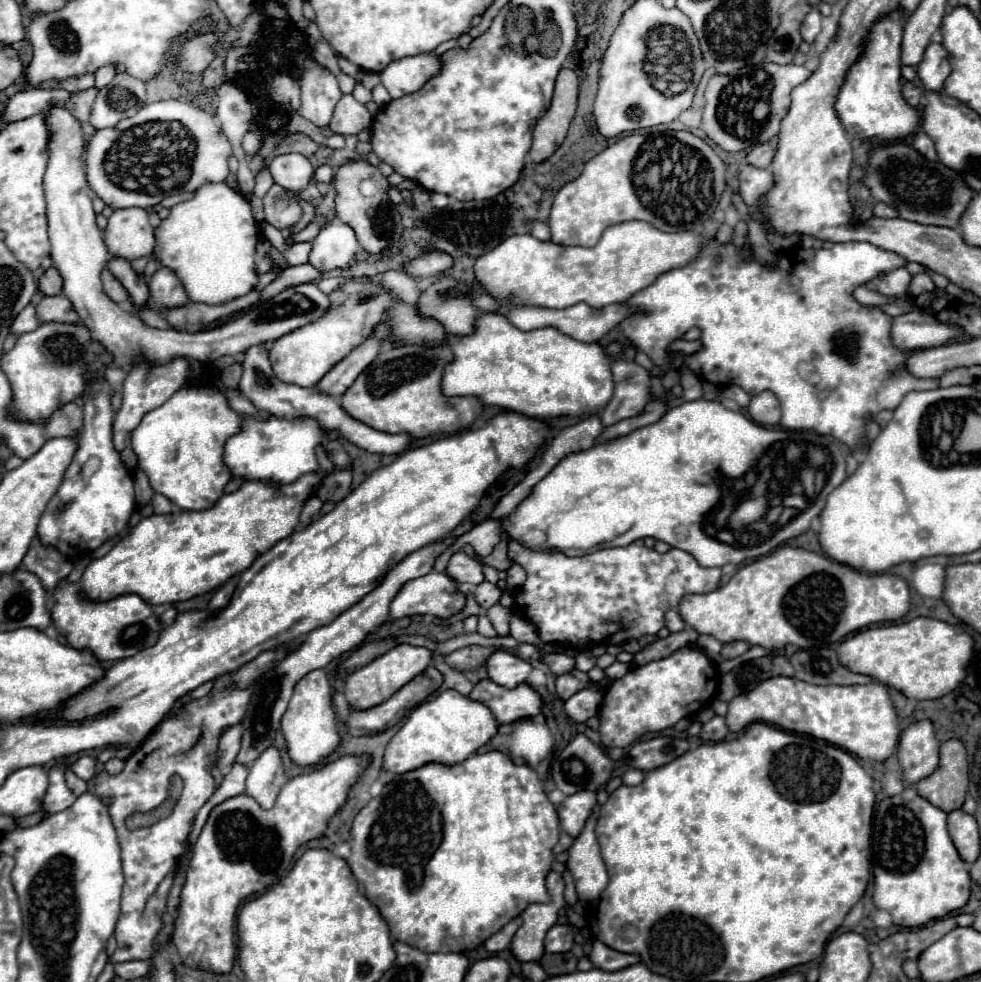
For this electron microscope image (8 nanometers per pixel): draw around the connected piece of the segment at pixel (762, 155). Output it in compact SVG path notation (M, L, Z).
M771 139L763 145L757 145L749 155L747 155L747 163L753 165L753 167L763 167L767 169L771 165L771 159L775 155L775 147L777 147L777 141Z

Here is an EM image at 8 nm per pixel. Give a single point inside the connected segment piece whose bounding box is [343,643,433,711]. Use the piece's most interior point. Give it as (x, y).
(371, 685)

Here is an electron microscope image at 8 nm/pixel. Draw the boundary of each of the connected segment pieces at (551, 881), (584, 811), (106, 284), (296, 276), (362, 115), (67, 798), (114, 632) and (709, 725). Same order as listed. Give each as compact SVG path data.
M551 871L547 875L547 893L549 901L547 903L531 903L523 911L523 925L515 933L511 941L511 953L519 961L539 961L545 953L543 939L547 931L557 923L559 909L565 907L563 901L563 891L565 891L565 881L559 873Z
M579 791L579 795L569 795L557 807L557 813L561 819L561 829L575 839L581 833L587 817L591 815L591 809L595 805L597 805L597 795L593 791Z
M105 269L105 271L101 273L101 279L103 279L103 289L105 289L105 293L107 293L115 303L127 303L127 301L129 301L127 289L115 279L115 275L111 275L109 269Z
M303 263L303 265L295 265L295 267L287 267L273 283L269 283L263 293L261 293L261 301L267 301L271 297L275 297L279 291L285 291L287 287L295 287L295 285L303 285L303 283L311 283L321 279L323 273L315 267L311 267L311 263Z
M343 95L335 107L329 129L339 135L355 135L361 129L369 129L371 121L373 117L365 105L357 103L353 95Z
M53 767L49 771L49 789L47 789L45 797L43 797L43 807L45 807L47 815L65 811L67 807L71 807L73 801L75 801L75 795L67 789L63 771L59 767Z
M63 581L53 593L55 605L51 609L53 625L61 635L67 637L69 645L75 649L91 649L101 661L119 661L139 651L153 647L163 629L159 617L153 613L151 605L145 603L139 595L121 595L105 603L89 601L79 595L79 585Z
M715 715L711 721L707 721L703 727L701 727L701 739L703 741L723 741L727 735L727 725L725 725L725 719Z

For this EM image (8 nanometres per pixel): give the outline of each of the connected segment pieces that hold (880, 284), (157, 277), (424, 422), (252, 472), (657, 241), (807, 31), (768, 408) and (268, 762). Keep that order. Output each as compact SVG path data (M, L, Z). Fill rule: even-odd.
M897 267L895 271L889 271L887 275L879 275L879 279L871 279L871 283L865 283L871 291L877 291L881 295L891 295L897 299L909 297L909 285L911 275L905 267Z
M161 267L149 281L149 301L147 305L155 311L167 311L167 307L183 307L187 303L187 293L173 271Z
M403 345L389 351L381 351L375 361L355 379L355 383L341 397L341 407L357 421L385 433L411 433L417 439L429 437L433 433L453 433L457 429L469 427L481 411L481 403L475 397L445 397L441 393L441 371L445 363L451 359L451 351L447 347L415 347Z
M243 417L243 431L225 443L225 463L233 477L245 477L247 481L261 479L271 483L293 483L305 473L319 471L315 447L323 439L325 433L311 419L285 421L269 417L265 421L255 421L251 417Z
M629 221L609 227L595 247L559 247L531 235L511 235L499 247L475 261L475 281L493 297L507 299L515 307L533 305L567 309L575 303L605 307L625 303L631 295L649 287L663 271L685 267L699 255L701 235L691 231L663 233L645 221Z
M813 7L813 9L805 15L805 19L803 19L803 23L801 23L801 37L803 37L807 43L813 43L813 39L817 37L819 31L821 31L821 13L819 13L817 7Z
M763 391L755 397L751 397L751 403L749 403L747 411L749 411L751 419L757 421L759 425L777 425L779 419L781 419L779 401L769 391Z
M269 747L251 763L245 795L251 795L263 809L271 809L279 789L285 785L285 771L275 747Z

